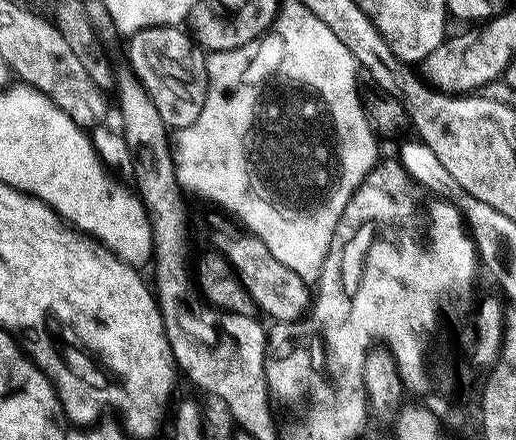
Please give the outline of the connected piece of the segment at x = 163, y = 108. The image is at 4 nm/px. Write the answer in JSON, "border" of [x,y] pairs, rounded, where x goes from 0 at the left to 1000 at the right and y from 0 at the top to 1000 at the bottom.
{"border":[[[287,59],[246,89],[248,141],[264,166],[262,184],[298,227],[298,245],[306,245],[306,264],[314,264],[320,286],[343,298],[359,295],[362,286],[376,282],[376,273],[384,273],[403,207],[397,116],[382,102],[370,75],[357,70],[355,77],[353,70],[357,68],[349,59]]]}

